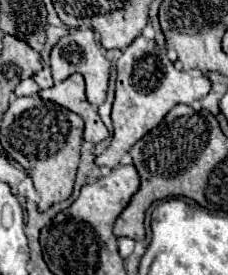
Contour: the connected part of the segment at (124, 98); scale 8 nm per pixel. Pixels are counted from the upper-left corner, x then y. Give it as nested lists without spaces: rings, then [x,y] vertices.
[[[137,37],[117,59],[117,83],[115,83],[115,101],[111,111],[113,121],[113,139],[111,145],[95,157],[95,163],[99,167],[117,167],[121,157],[153,127],[161,123],[161,119],[177,105],[185,103],[189,105],[195,99],[201,99],[209,93],[211,81],[205,75],[193,75],[189,71],[175,69],[175,65],[165,57],[157,55],[163,53],[163,49],[155,41],[147,41],[143,37]]]

